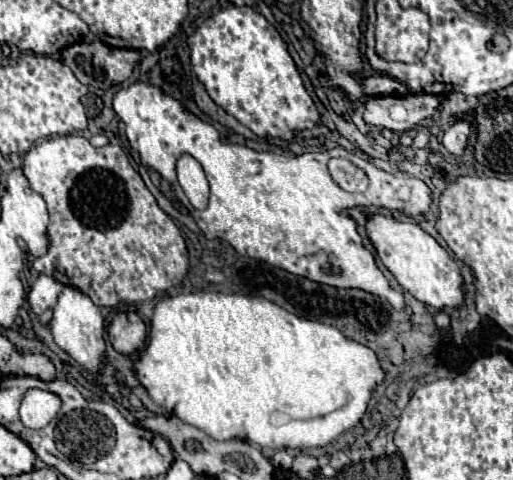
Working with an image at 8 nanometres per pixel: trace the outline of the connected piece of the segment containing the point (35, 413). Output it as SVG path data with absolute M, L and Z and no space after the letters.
M45 392L45 402L29 402L29 406L25 406L23 402L25 395L19 412L21 412L21 422L27 428L45 428L61 408L61 400L51 392Z

